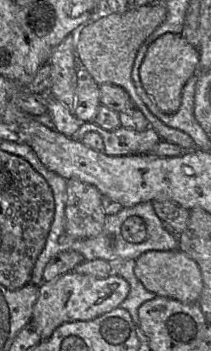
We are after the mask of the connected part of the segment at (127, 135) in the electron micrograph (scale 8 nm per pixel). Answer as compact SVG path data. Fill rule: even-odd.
M94 122L82 123L79 130L69 138L81 142L88 132L96 132L101 135L104 142L104 153L111 156L149 154L162 140L153 128L144 131L123 127L106 130Z

